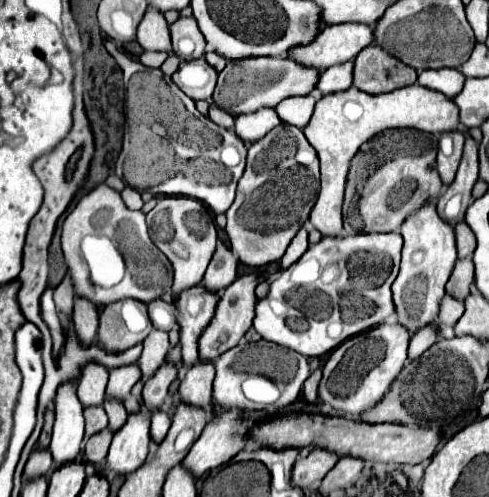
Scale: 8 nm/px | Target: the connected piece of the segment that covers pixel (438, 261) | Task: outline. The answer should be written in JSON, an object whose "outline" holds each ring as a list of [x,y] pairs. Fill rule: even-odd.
{"outline":[[[427,202],[403,222],[401,236],[405,240],[405,246],[403,246],[401,270],[393,284],[393,302],[395,302],[397,322],[403,324],[411,334],[415,334],[419,328],[435,322],[437,318],[439,302],[445,294],[445,284],[457,260],[455,234],[453,234],[453,226],[441,220],[441,216],[437,214],[435,202]],[[419,248],[423,248],[423,262],[415,264],[413,252],[417,252]]]}

